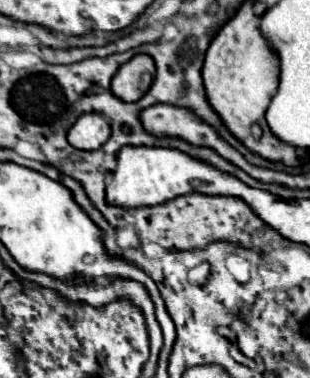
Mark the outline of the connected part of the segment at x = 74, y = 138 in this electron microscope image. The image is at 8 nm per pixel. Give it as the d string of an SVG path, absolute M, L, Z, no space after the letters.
M89 112L75 122L75 126L67 134L67 140L79 150L97 150L101 144L107 142L109 136L111 126L107 118L99 112Z

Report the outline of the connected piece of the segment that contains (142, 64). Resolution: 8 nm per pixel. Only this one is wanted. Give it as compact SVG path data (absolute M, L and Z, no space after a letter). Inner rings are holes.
M137 54L117 70L111 82L111 90L117 98L123 98L125 102L135 102L145 94L147 86L153 82L153 76L155 76L153 58L147 54ZM141 76L143 76L143 90L141 90Z

